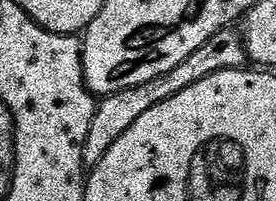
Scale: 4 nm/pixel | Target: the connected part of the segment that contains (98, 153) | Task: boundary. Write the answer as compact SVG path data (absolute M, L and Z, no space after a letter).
M227 28L216 32L216 36L204 40L204 44L200 44L200 48L196 48L196 52L188 56L188 60L176 64L172 72L164 72L164 76L156 76L156 80L148 80L148 84L136 84L136 88L128 88L119 94L105 95L95 105L92 128L88 128L88 140L84 140L85 165L92 168L100 164L108 148L112 148L112 144L116 144L116 140L120 140L120 136L124 136L124 132L128 132L128 128L132 128L132 124L136 124L136 120L144 116L144 112L156 108L156 104L164 104L164 100L176 96L176 92L184 92L184 88L196 84L196 80L204 80L204 76L212 76L216 72L225 70L243 69L248 62L246 44L243 35L239 31L237 34L236 31L237 29Z

